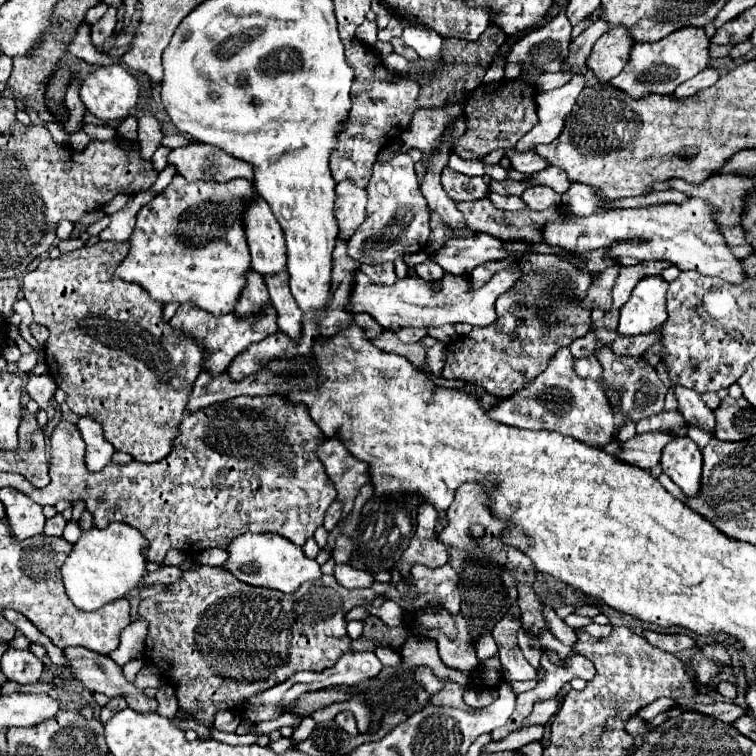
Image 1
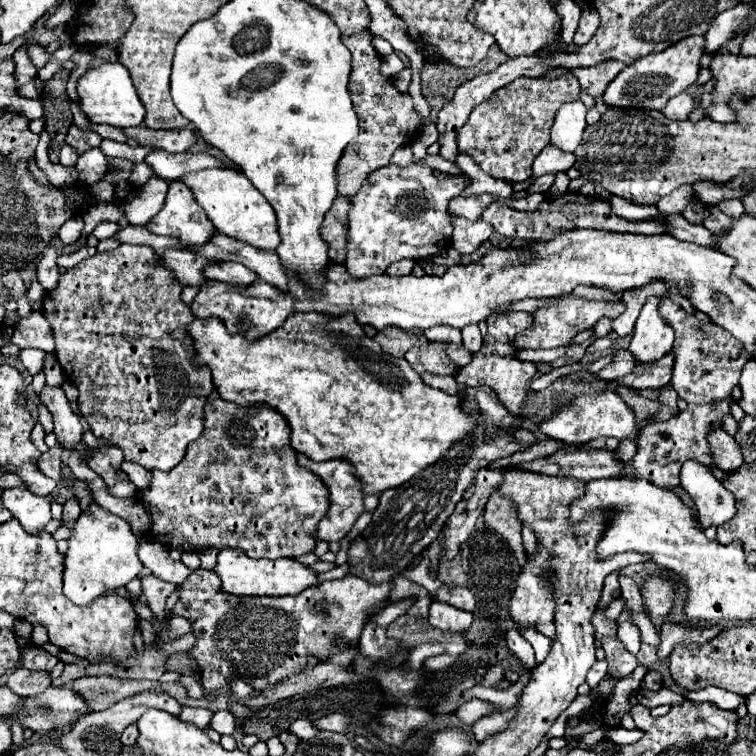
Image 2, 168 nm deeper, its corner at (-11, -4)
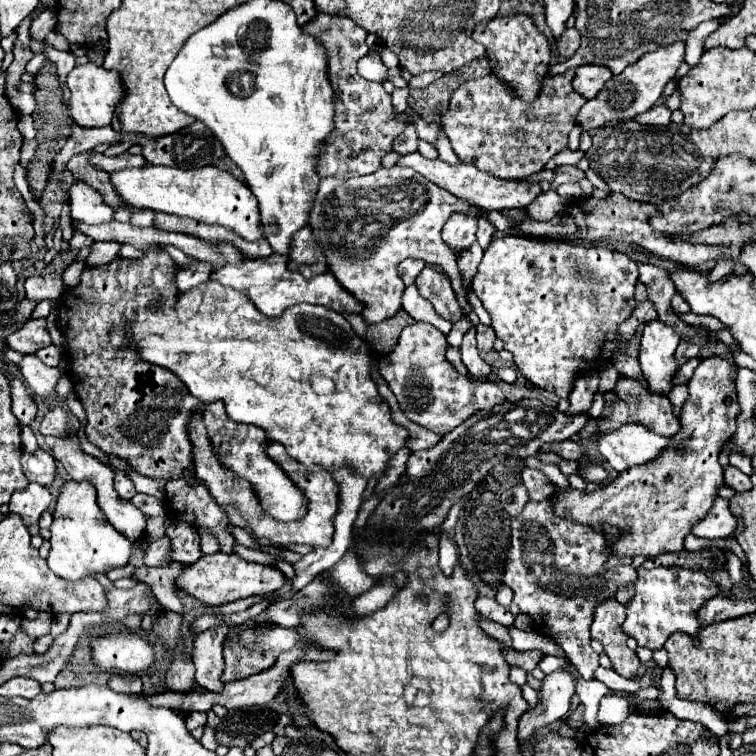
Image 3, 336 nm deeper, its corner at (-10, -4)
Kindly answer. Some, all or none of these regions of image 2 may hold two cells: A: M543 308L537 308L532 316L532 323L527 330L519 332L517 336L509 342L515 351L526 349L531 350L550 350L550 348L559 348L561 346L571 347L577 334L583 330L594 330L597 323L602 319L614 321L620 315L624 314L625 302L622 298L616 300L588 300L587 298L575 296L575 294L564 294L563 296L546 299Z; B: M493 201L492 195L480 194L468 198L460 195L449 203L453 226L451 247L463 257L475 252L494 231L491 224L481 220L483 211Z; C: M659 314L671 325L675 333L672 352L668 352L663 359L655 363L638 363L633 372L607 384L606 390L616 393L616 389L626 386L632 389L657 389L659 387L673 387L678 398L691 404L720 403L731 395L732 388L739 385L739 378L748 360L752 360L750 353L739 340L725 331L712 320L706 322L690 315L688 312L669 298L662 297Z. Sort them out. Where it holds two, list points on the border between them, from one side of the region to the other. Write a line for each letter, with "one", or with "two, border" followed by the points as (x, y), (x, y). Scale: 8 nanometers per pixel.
A: one
B: two, border (452, 217), (457, 216), (471, 221), (480, 219)
C: two, border (672, 352), (673, 365), (669, 385)

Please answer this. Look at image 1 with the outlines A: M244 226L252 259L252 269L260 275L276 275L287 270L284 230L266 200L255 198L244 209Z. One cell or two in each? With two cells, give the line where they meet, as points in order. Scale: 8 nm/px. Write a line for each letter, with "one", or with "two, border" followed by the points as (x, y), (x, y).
A: one

